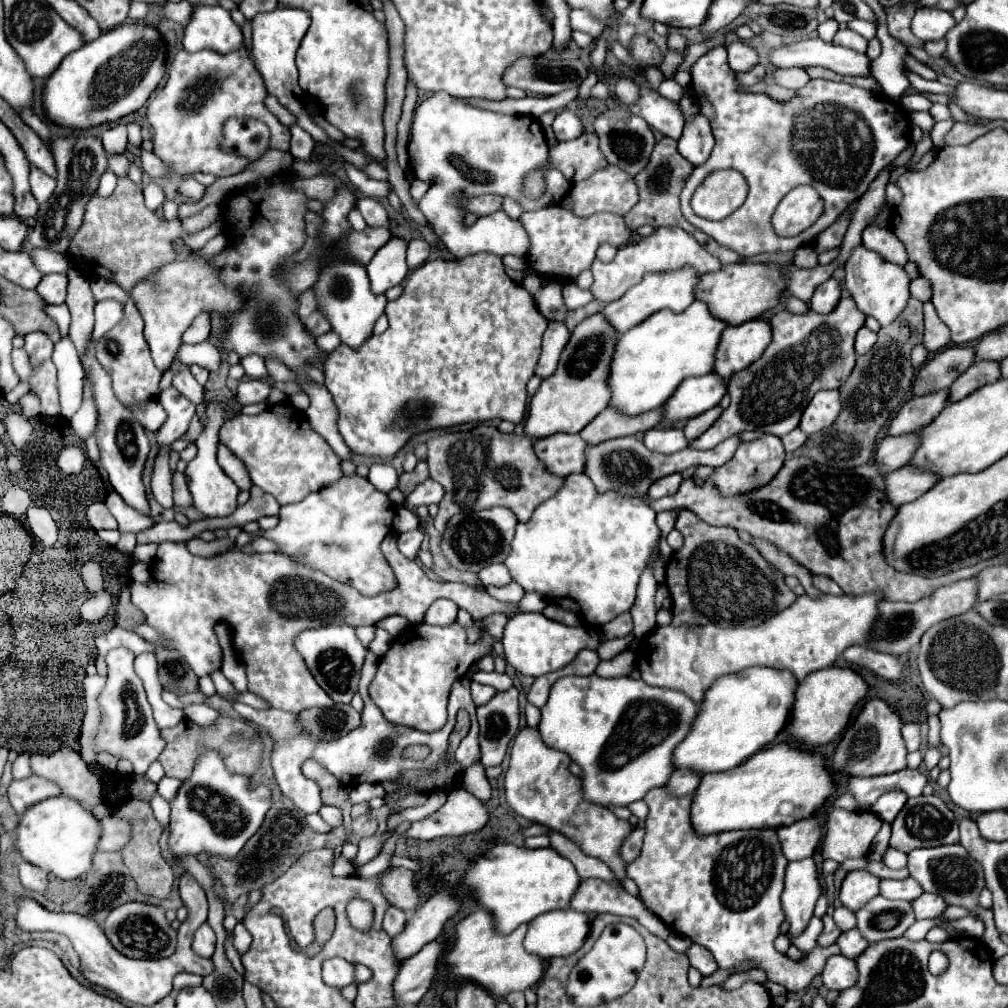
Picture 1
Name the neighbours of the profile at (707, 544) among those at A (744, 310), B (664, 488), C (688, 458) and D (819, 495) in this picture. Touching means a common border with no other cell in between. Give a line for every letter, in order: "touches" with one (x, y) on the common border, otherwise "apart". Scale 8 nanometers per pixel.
A: apart
B: apart
C: apart
D: touches (706, 521)

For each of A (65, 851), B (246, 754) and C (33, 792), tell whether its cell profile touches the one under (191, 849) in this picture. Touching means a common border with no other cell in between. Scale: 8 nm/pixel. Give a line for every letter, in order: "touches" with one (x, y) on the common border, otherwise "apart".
A: apart
B: touches (220, 757)
C: apart

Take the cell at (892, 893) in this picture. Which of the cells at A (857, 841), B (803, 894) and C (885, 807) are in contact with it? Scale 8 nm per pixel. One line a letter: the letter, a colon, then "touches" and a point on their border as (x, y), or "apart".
A: apart
B: apart
C: apart

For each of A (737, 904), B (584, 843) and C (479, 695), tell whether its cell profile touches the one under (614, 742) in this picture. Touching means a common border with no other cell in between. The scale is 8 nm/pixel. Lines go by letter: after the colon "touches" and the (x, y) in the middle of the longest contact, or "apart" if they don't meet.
A: touches (651, 789)
B: touches (552, 747)
C: apart

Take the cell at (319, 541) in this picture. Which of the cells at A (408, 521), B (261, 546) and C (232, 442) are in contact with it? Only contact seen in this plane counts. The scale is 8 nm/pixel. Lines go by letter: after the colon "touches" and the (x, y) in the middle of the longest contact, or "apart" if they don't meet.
A: touches (393, 518)
B: touches (266, 539)
C: touches (313, 491)

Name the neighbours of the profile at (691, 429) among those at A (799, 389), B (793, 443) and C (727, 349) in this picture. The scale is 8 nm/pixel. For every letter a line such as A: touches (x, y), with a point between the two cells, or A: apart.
A: touches (708, 428)
B: apart
C: apart

